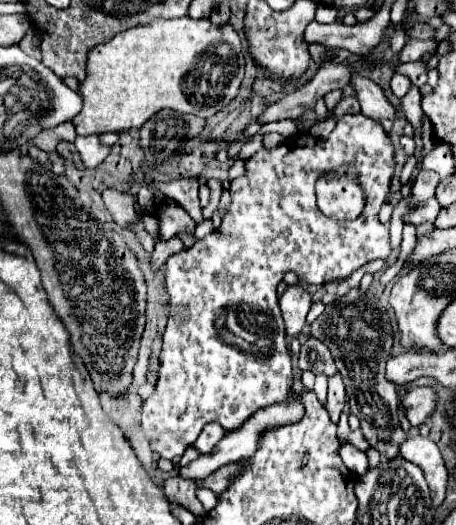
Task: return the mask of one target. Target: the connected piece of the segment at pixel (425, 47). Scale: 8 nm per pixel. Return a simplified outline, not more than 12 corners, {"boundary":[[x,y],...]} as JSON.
{"boundary":[[407,39],[399,63],[433,55],[435,39]]}

